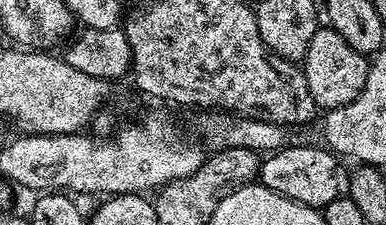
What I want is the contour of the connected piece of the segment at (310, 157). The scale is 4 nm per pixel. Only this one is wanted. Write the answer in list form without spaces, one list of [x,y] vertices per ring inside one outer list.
[[[290,144],[284,150],[270,153],[259,166],[260,185],[273,194],[280,194],[282,199],[298,202],[306,208],[324,208],[331,200],[346,197],[350,175],[350,171],[345,170],[346,163],[328,148],[305,145]]]

